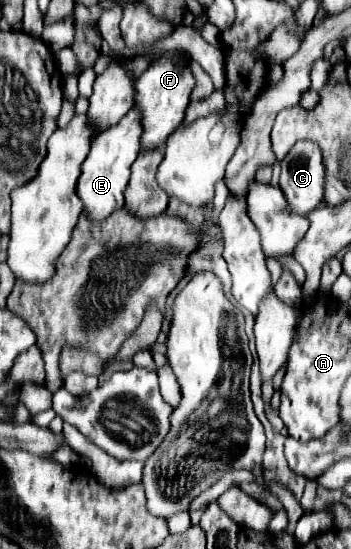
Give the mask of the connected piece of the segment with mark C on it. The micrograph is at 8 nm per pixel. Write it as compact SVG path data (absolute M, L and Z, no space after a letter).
M297 141L281 161L281 189L291 205L291 211L307 215L313 211L325 193L325 163L323 153L313 141Z

